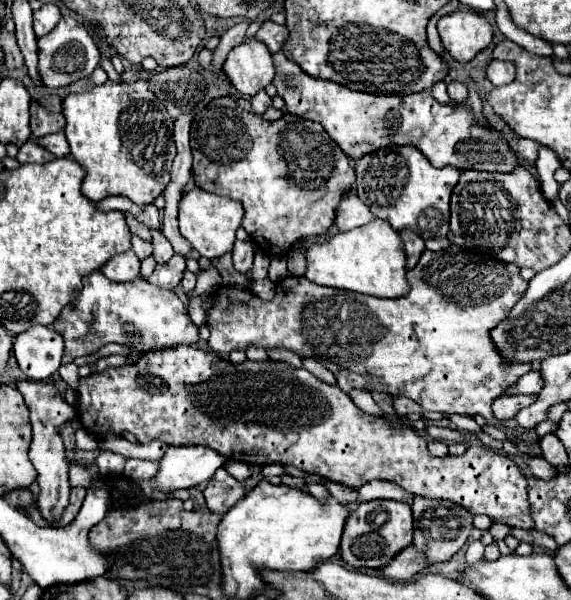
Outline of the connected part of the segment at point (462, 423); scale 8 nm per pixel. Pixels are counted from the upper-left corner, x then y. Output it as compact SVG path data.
M448 414L448 418L453 421L458 429L466 430L472 433L482 432L482 428L474 421L473 417L471 416Z

